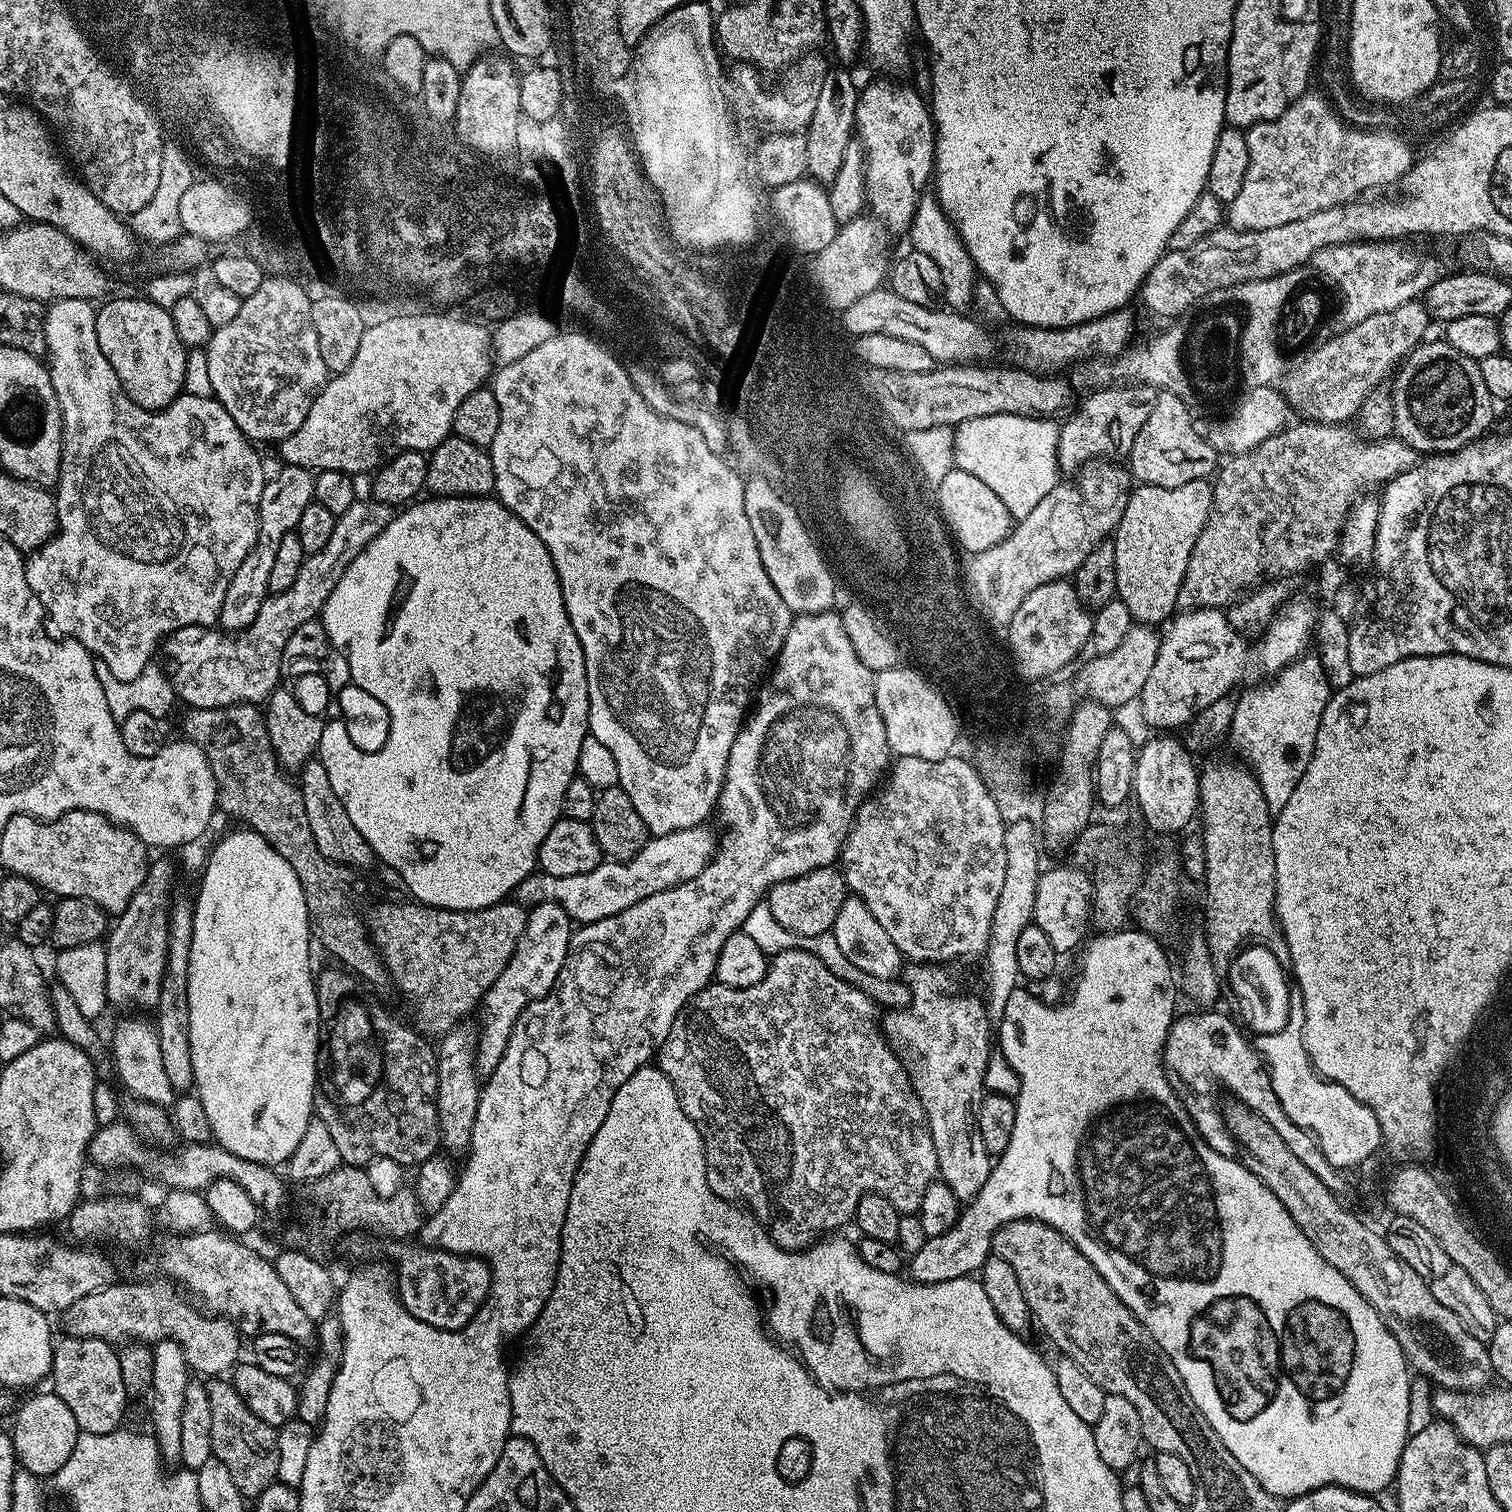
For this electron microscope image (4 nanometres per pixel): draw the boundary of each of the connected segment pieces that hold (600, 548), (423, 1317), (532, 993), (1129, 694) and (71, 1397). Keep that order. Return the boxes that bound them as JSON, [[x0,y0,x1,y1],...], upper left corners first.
[[490,331,794,836],[391,1242,492,1332],[476,900,573,1074],[1080,624,1161,710],[50,1335,130,1434]]

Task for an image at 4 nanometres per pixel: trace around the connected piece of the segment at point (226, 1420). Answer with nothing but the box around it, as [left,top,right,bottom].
[206,1378,278,1498]

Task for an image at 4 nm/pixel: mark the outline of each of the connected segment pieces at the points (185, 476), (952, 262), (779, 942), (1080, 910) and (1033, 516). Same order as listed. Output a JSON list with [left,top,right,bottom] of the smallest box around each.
[[24,298,264,684],[906,194,1002,316],[742,902,912,1010],[1032,866,1094,954],[971,462,1130,629]]

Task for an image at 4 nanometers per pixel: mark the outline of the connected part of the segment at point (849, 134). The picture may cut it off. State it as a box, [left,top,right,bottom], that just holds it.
[805,66,858,185]

